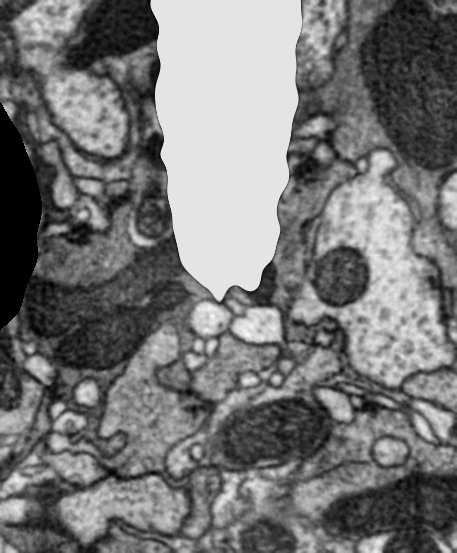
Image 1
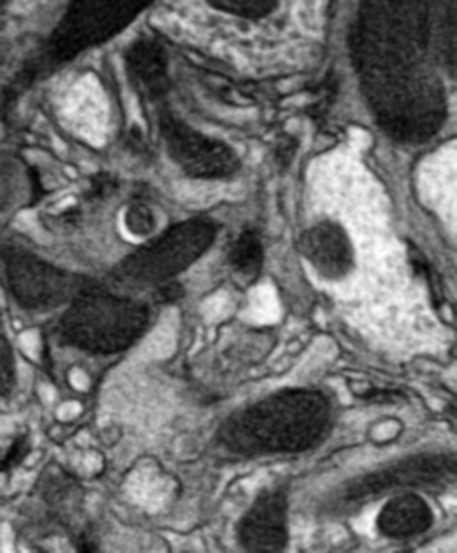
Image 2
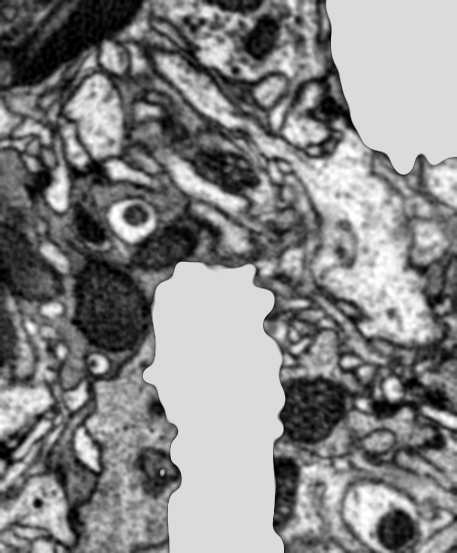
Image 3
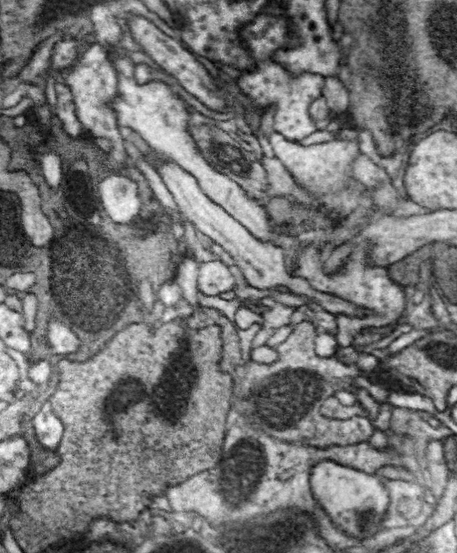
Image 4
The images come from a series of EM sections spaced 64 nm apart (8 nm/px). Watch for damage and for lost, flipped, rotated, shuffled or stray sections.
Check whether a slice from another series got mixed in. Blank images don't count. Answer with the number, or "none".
none

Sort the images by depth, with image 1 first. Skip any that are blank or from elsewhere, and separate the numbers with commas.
1, 2, 3, 4

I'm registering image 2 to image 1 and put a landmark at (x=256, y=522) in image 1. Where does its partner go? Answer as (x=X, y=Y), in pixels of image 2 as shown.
(x=247, y=521)

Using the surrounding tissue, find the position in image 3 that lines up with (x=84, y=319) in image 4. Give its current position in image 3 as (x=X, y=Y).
(x=112, y=340)

